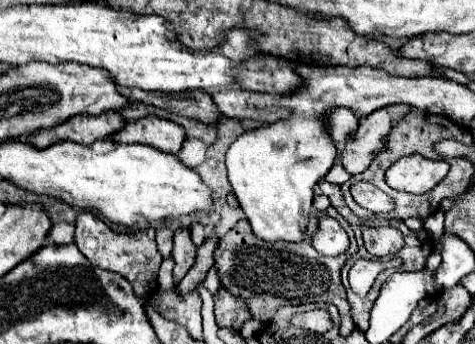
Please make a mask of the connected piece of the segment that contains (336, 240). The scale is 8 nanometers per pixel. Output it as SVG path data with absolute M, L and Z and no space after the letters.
M323 216L319 222L319 232L313 236L313 246L325 256L339 256L349 248L349 238L337 220Z

